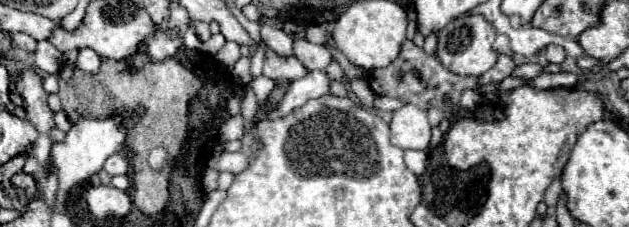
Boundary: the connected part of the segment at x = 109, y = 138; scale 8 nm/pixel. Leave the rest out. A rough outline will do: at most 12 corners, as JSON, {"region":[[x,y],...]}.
{"region":[[123,116],[81,118],[51,156],[57,210],[125,140]]}

